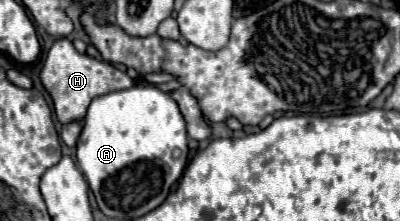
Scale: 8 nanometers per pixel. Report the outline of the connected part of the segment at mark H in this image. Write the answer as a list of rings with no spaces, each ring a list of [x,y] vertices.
[[[67,38],[53,42],[53,46],[47,52],[47,58],[43,62],[39,78],[41,78],[41,84],[45,86],[45,90],[53,98],[55,114],[57,114],[57,120],[61,124],[67,124],[73,120],[83,120],[87,106],[91,104],[91,100],[95,96],[103,96],[103,94],[109,94],[113,90],[125,90],[125,88],[135,86],[133,78],[129,78],[125,72],[117,70],[109,62],[95,60],[87,54],[79,54]]]

